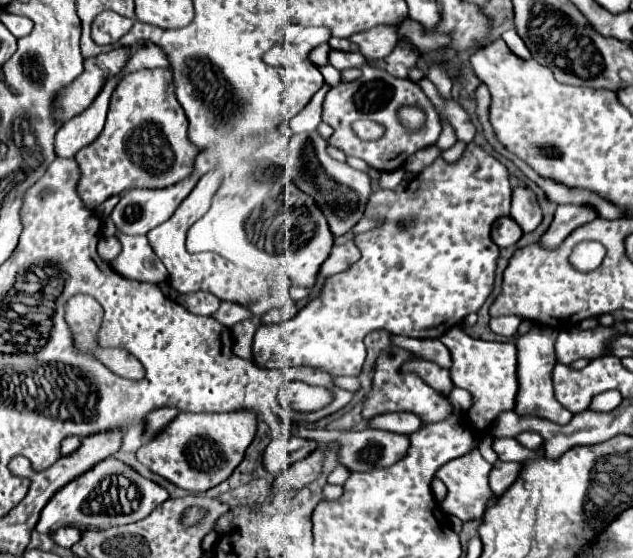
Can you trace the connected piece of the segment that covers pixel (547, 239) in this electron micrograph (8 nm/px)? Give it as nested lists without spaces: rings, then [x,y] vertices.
[[[559,206],[555,210],[553,222],[549,230],[539,238],[539,244],[545,246],[545,250],[555,250],[565,236],[569,236],[575,228],[595,220],[597,216],[589,206]]]

